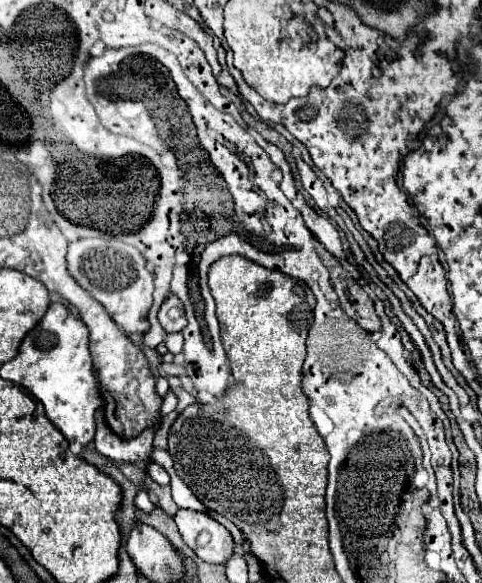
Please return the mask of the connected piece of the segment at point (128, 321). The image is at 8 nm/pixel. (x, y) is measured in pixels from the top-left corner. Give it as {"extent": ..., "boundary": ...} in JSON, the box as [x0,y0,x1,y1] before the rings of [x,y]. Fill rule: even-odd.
{"extent":[68,236,154,334],"boundary":[[[112,236],[76,240],[68,246],[68,270],[74,280],[106,308],[122,332],[144,334],[150,328],[146,318],[152,306],[154,278],[146,270],[146,260],[136,248],[116,246]]]}

